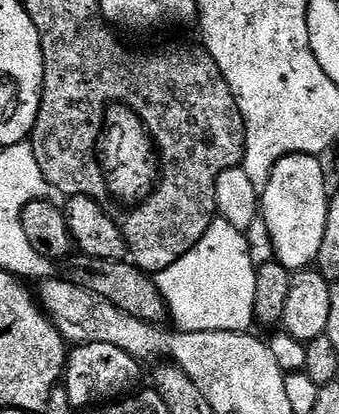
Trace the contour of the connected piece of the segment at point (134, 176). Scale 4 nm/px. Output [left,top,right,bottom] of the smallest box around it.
[99,104,159,206]

